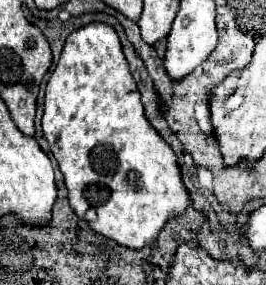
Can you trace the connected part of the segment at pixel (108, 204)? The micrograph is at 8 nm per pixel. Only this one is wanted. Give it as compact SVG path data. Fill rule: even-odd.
M89 23L67 37L45 89L43 133L63 173L69 191L69 205L99 235L129 249L143 249L157 239L167 221L181 217L191 207L191 197L181 179L179 161L167 141L145 117L141 95L113 27L105 23Z

